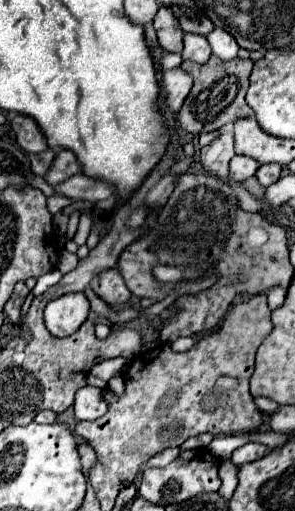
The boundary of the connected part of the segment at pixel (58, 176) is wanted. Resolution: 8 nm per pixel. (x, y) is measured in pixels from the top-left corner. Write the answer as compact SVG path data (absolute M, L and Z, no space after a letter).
M61 150L61 152L57 154L57 158L55 158L51 170L47 172L45 180L47 180L51 186L57 186L59 182L63 182L63 180L67 180L67 178L71 178L71 176L75 176L75 174L79 174L79 172L83 172L83 168L79 168L79 162L77 162L75 154L69 152L69 150Z

